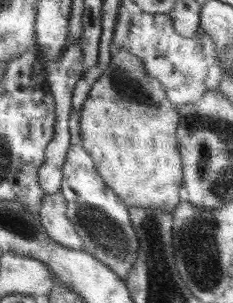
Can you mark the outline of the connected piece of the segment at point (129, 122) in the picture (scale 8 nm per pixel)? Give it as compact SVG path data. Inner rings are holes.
M126 48L111 53L112 61L92 85L79 111L81 146L94 160L104 183L126 206L170 212L182 201L183 169L176 140L180 121L164 87L148 75L142 61Z

